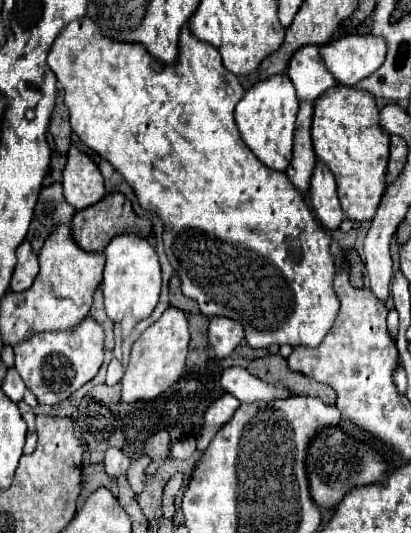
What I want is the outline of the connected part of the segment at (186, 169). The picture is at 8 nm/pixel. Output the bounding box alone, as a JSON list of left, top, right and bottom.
[47,17,339,349]

